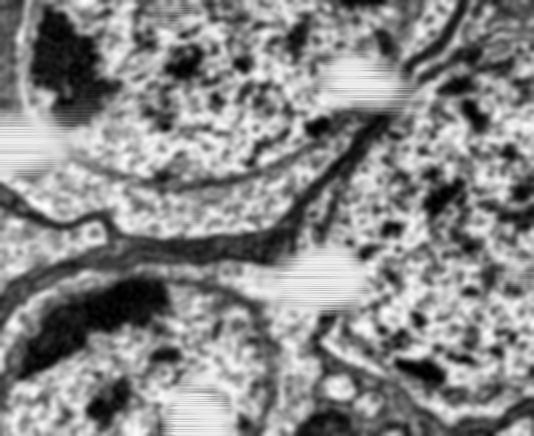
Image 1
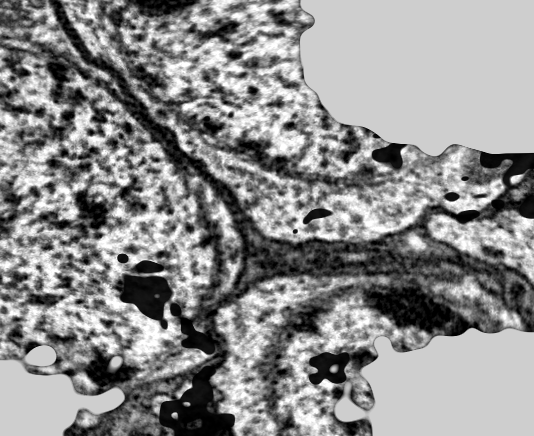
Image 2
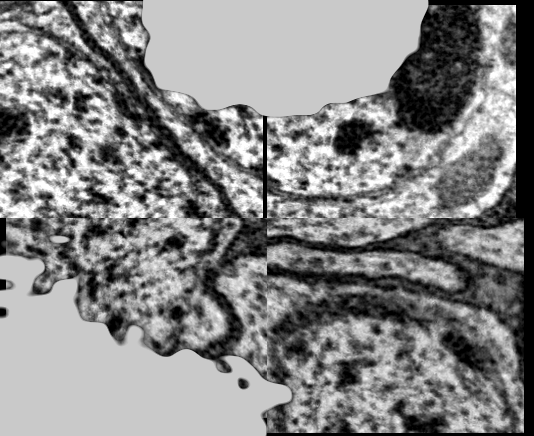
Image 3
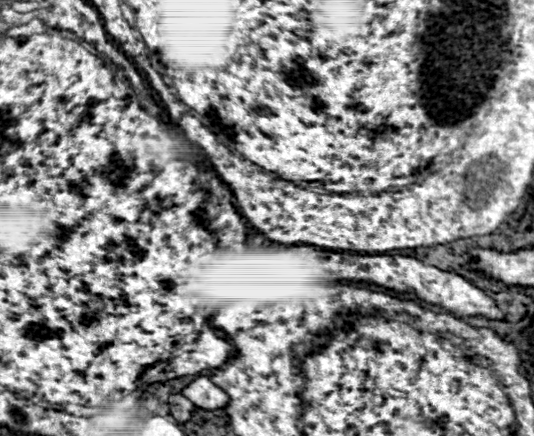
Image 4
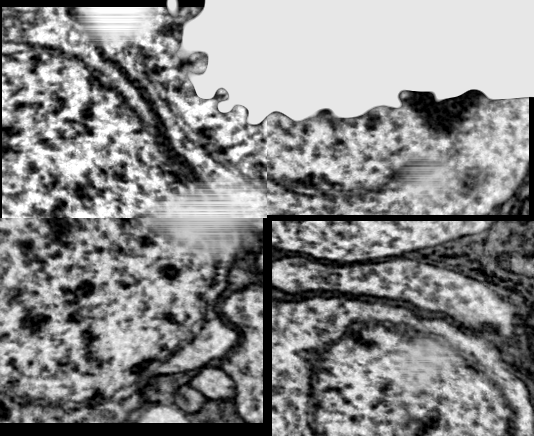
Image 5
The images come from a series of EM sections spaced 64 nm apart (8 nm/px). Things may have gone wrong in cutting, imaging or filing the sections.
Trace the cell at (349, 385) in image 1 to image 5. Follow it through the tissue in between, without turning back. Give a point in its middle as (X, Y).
(213, 384)

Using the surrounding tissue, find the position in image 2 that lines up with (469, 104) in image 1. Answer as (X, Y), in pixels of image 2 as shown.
(64, 112)

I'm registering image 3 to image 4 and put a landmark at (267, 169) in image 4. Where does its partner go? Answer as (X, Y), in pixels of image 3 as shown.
(251, 170)

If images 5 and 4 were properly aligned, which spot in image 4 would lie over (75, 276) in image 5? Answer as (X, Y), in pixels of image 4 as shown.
(74, 287)

